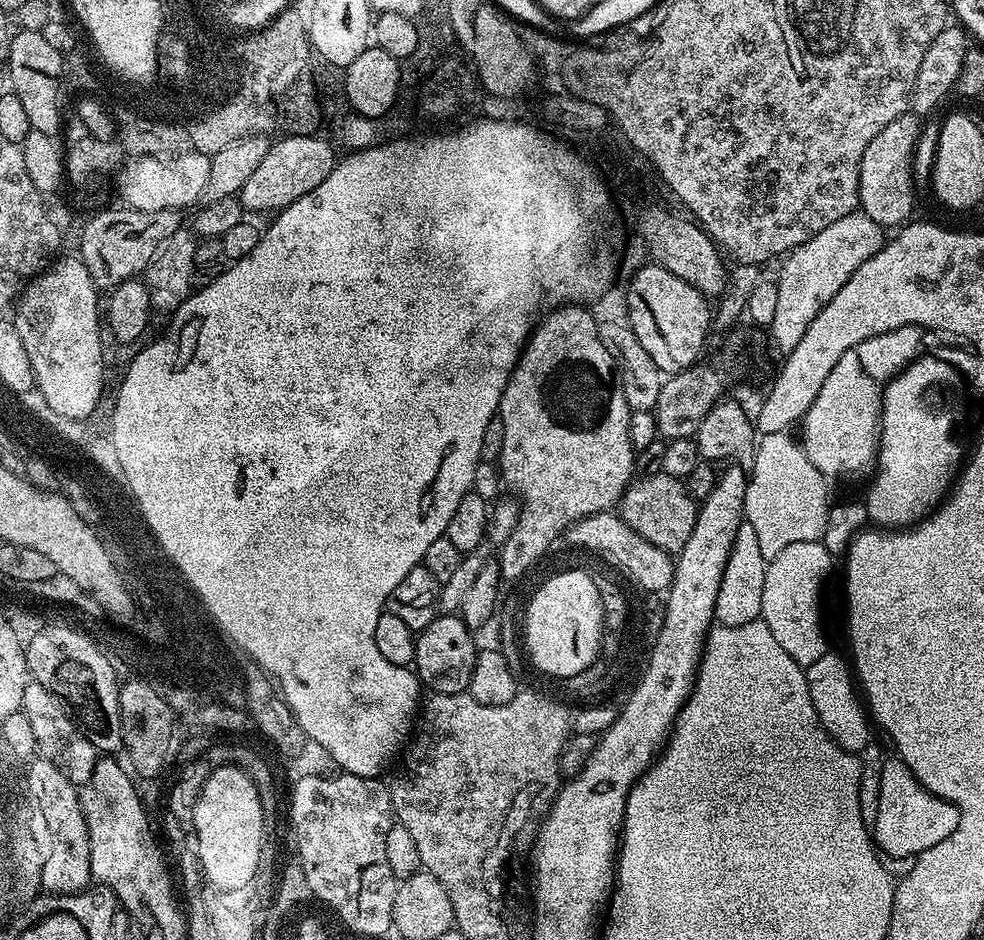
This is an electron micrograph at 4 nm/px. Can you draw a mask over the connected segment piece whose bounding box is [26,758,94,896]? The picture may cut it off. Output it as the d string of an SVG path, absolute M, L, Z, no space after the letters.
M36 758L28 765L26 784L31 785L32 795L40 803L43 820L51 837L50 855L42 870L41 889L54 896L75 896L83 893L94 877L90 866L90 834L84 811L80 805L77 785L71 784L65 774L50 762Z

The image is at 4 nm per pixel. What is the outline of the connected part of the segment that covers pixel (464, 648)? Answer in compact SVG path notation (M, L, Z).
M437 614L416 636L414 671L423 687L433 693L454 694L467 692L470 674L474 674L474 662L478 643L473 629L466 626L456 614Z

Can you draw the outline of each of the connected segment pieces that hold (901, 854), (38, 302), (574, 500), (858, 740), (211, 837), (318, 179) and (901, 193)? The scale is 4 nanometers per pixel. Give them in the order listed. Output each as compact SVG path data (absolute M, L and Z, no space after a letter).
M891 759L886 761L880 770L876 816L872 826L873 841L885 859L902 860L906 856L915 858L931 846L944 842L950 834L954 834L960 821L960 812L948 800L921 786L903 760Z
M72 254L65 260L58 261L53 268L45 267L20 293L15 305L14 323L18 338L22 338L22 346L26 346L26 358L30 358L34 384L43 384L44 392L47 393L48 400L51 400L51 407L70 416L80 416L90 408L98 408L101 403L100 391L104 388L104 344L100 341L102 312L96 306L96 296L98 289L90 278L90 270L86 270L79 255Z
M566 304L552 309L537 323L529 335L527 344L524 345L524 351L520 353L520 360L510 374L508 385L500 399L498 417L502 422L503 441L501 456L498 461L499 477L506 485L507 490L509 488L513 492L509 493L515 497L520 505L520 520L517 522L515 530L510 534L510 538L506 538L506 542L499 545L498 548L498 552L500 552L498 567L501 581L504 582L516 580L527 568L534 567L543 558L544 551L555 540L559 541L563 537L564 531L574 522L578 522L590 514L615 509L619 505L620 499L624 497L624 491L634 480L634 449L630 442L630 422L628 421L630 409L626 402L626 394L622 394L620 378L616 374L616 364L610 358L610 350L606 350L606 346L602 346L597 317L592 317L584 308L587 307L580 304Z
M836 650L828 651L822 658L816 660L805 669L807 684L810 686L811 701L815 713L823 728L830 734L836 744L853 754L862 752L870 740L869 717L866 715L861 697L856 694L856 680L851 665L838 654Z
M227 765L218 768L211 782L206 782L195 799L194 814L194 851L200 857L200 869L204 878L218 892L242 893L242 885L252 876L252 868L256 868L257 853L260 852L261 808L256 802L256 788L248 784L248 776L240 776L240 772L232 772Z
M288 134L269 147L266 158L262 158L254 174L246 178L246 186L242 186L238 193L240 202L249 213L279 213L281 208L288 208L298 202L302 194L310 194L315 188L322 186L322 182L330 178L330 170L334 170L337 159L337 149L327 139Z
M911 111L903 112L875 136L874 142L866 146L866 154L862 154L859 211L874 218L885 230L896 230L909 223L911 216L908 215L916 204L916 196L912 193L912 155L920 140L920 124L921 117Z

